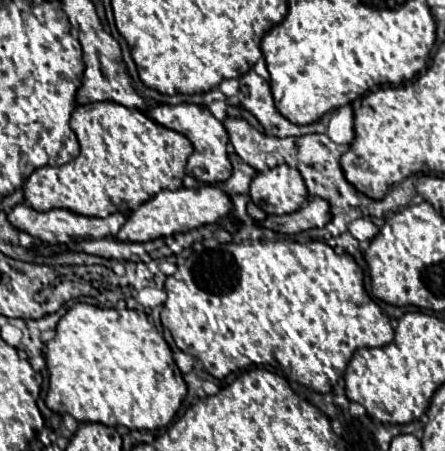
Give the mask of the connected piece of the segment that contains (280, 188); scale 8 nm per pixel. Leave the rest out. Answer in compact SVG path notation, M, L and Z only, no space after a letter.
M286 165L260 173L250 183L252 203L272 215L288 215L298 211L304 205L306 195L308 191L302 183L302 175Z

